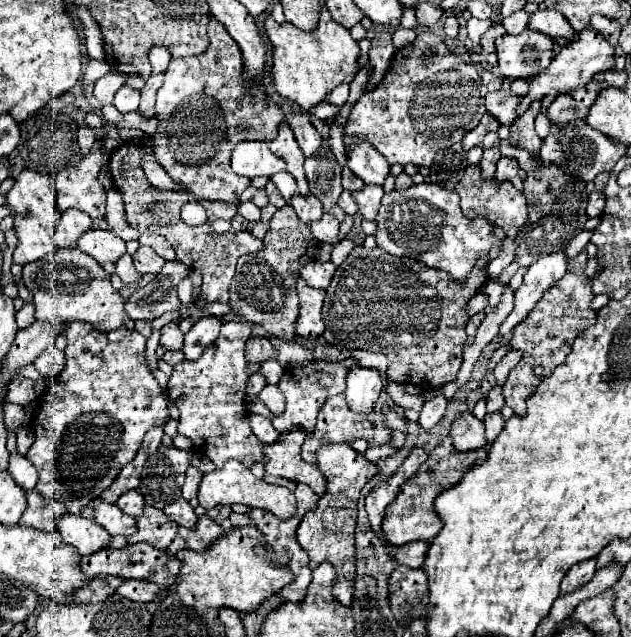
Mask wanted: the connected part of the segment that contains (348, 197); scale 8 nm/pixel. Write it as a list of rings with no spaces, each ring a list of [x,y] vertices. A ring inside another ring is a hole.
[[[344,190],[344,192],[340,194],[340,198],[338,198],[338,206],[340,206],[346,214],[350,214],[350,216],[354,216],[354,214],[358,212],[358,206],[356,206],[356,202],[352,200],[352,194],[350,194],[348,190]]]

